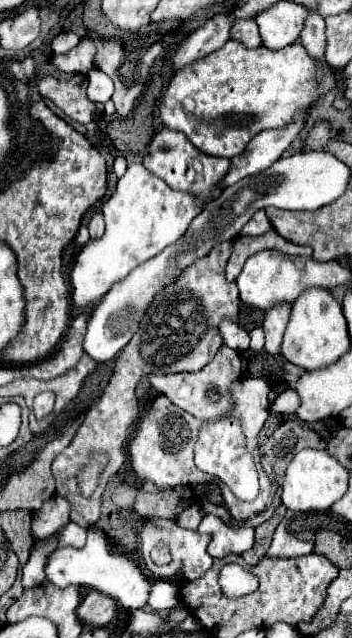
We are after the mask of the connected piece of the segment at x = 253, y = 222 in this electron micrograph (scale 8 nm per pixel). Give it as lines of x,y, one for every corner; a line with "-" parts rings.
256,212
256,214
250,218
250,222
242,228
240,234
244,234
244,236
262,236
262,234
268,232
270,228
272,228
272,224
270,224
270,220
266,218
266,214
264,214
264,212

